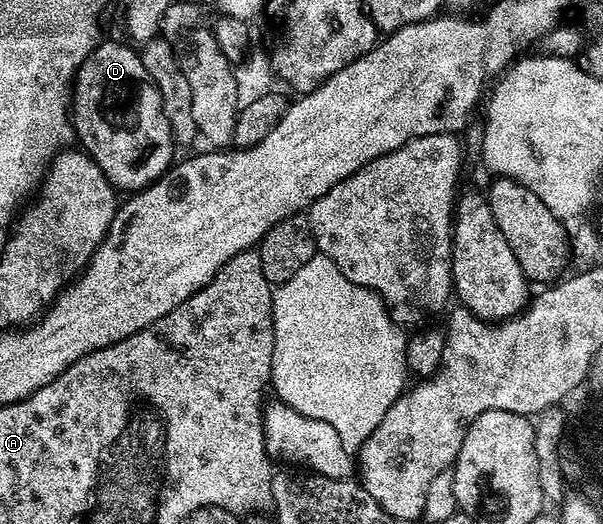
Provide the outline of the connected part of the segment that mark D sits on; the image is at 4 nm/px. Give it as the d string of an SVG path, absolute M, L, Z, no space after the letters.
M99 41L78 69L70 100L70 121L75 139L79 143L82 141L81 149L97 163L100 172L104 172L104 176L118 192L137 192L145 186L151 186L170 169L175 161L174 150L176 151L168 116L164 116L162 111L160 92L148 76L148 68L144 68L141 53L133 45L130 46L125 46L122 42Z

